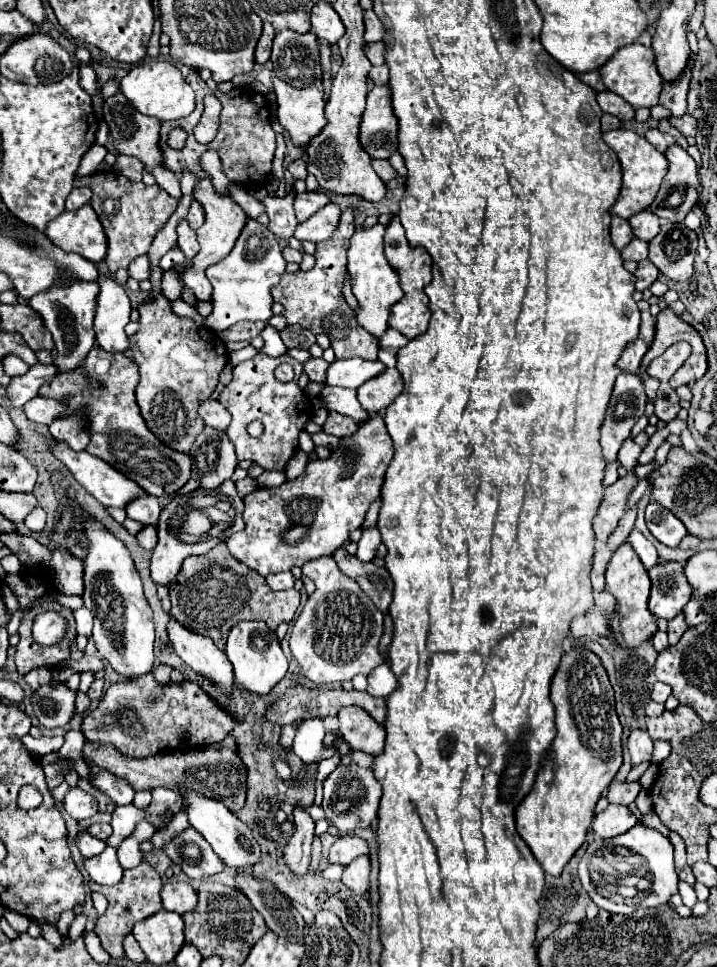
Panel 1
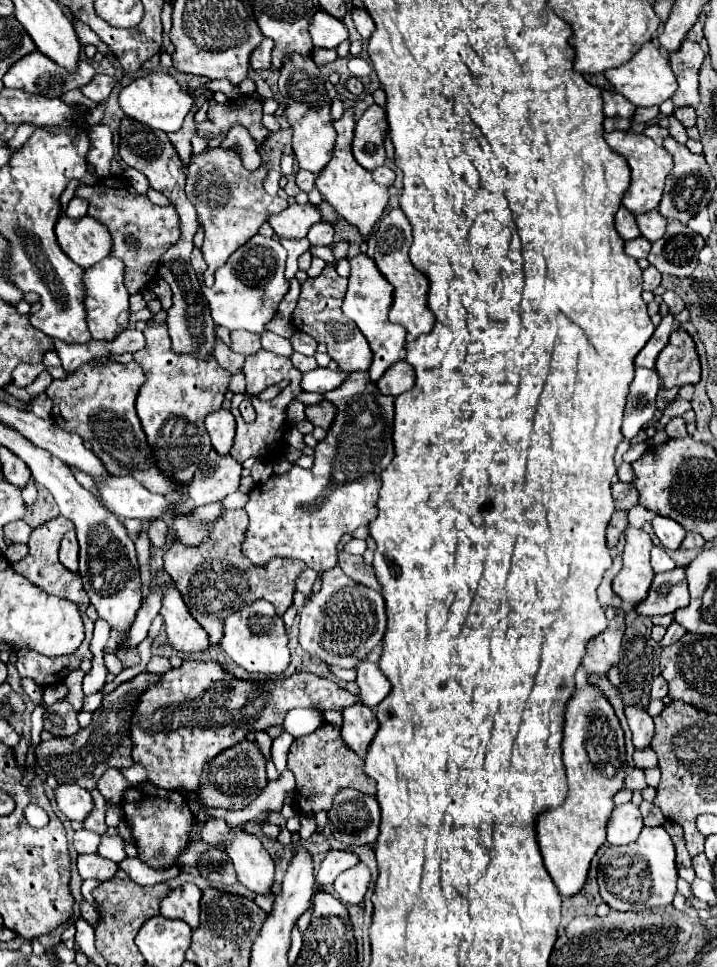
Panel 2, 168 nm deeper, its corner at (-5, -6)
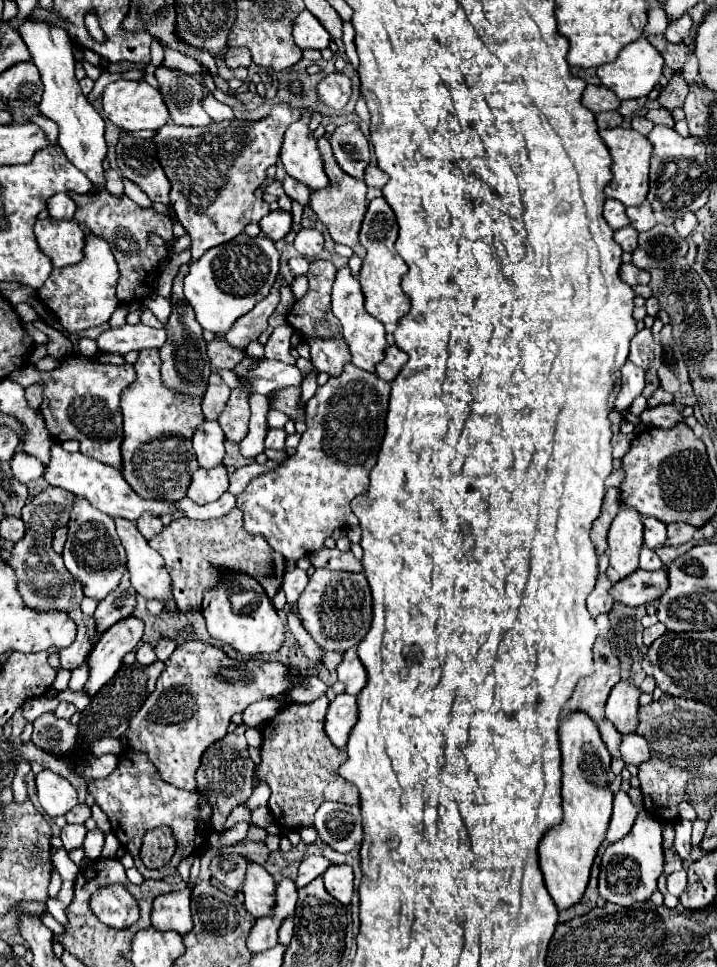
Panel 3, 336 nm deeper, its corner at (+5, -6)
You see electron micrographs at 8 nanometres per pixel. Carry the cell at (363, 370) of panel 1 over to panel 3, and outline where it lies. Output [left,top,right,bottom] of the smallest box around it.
[247,359,303,393]

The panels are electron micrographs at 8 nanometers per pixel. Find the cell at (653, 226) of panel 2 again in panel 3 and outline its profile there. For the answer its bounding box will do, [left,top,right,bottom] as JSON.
[627,203,657,231]

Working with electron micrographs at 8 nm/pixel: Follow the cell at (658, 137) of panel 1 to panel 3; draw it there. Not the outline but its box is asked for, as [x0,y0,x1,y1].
[631,115,653,135]

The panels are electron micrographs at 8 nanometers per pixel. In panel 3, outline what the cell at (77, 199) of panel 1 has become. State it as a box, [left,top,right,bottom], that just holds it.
[47,193,75,219]

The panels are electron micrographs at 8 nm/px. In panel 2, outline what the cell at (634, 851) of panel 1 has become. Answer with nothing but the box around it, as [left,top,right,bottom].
[597,827,677,911]

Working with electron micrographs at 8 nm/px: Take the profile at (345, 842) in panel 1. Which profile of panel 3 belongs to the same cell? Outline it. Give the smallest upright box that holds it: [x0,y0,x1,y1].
[295,855,329,887]

